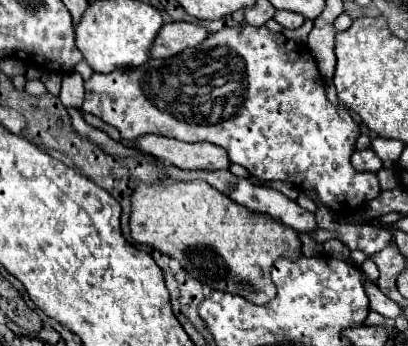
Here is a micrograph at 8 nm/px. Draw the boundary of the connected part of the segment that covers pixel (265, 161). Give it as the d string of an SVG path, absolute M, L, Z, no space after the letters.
M248 23L224 27L210 33L198 47L184 49L176 57L150 59L148 65L138 65L136 69L94 73L84 81L84 89L86 99L82 109L116 127L122 139L140 139L152 133L160 137L184 135L180 141L186 143L214 143L224 147L230 161L248 169L252 177L260 181L288 181L300 191L314 193L336 215L354 213L382 191L376 173L352 169L350 155L354 153L360 127L348 109L328 101L310 49L266 27L252 27Z

